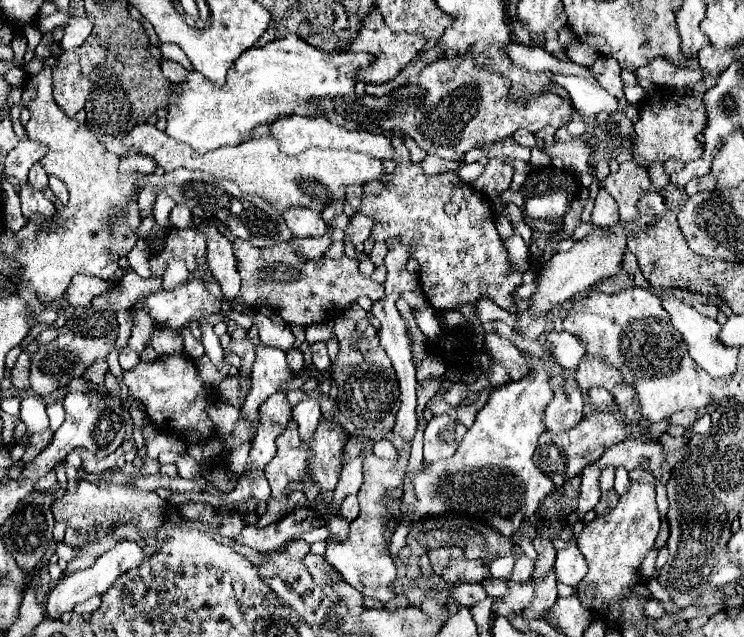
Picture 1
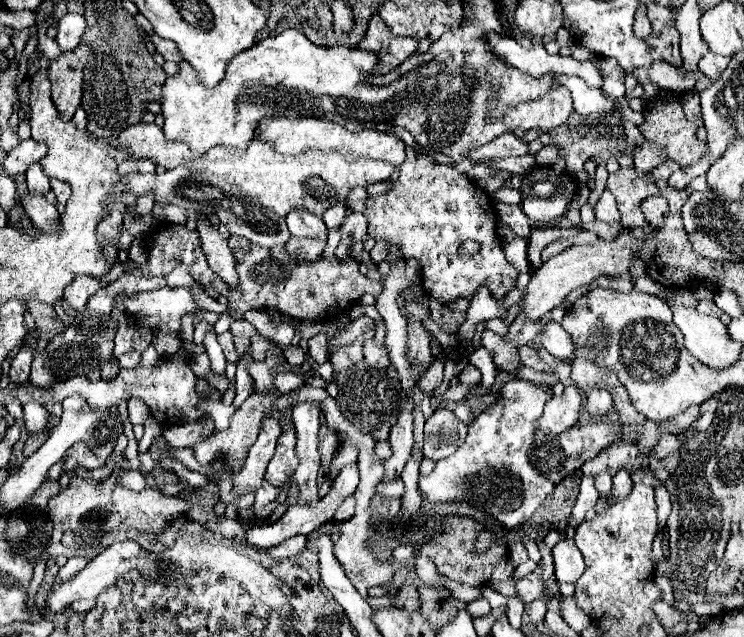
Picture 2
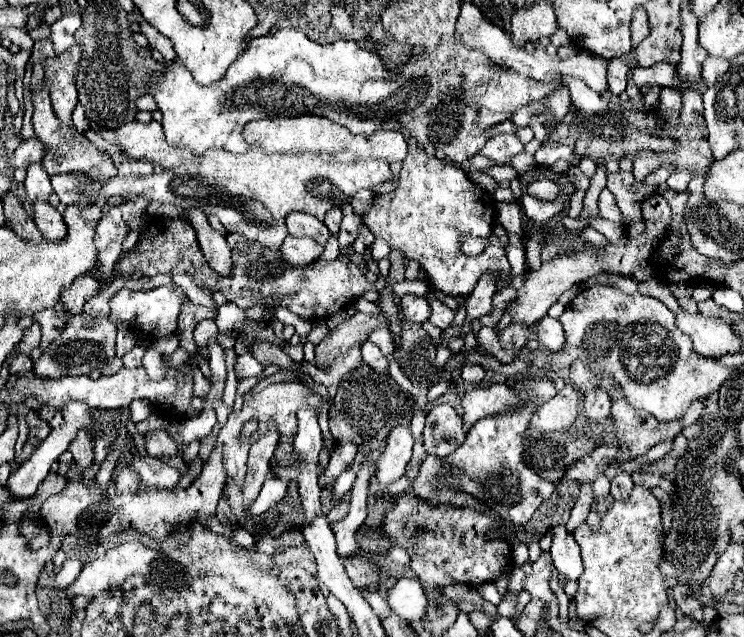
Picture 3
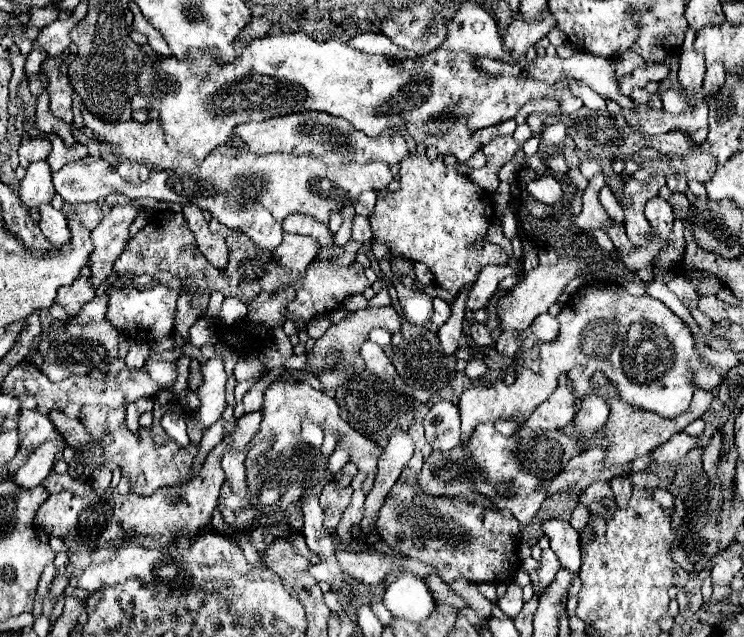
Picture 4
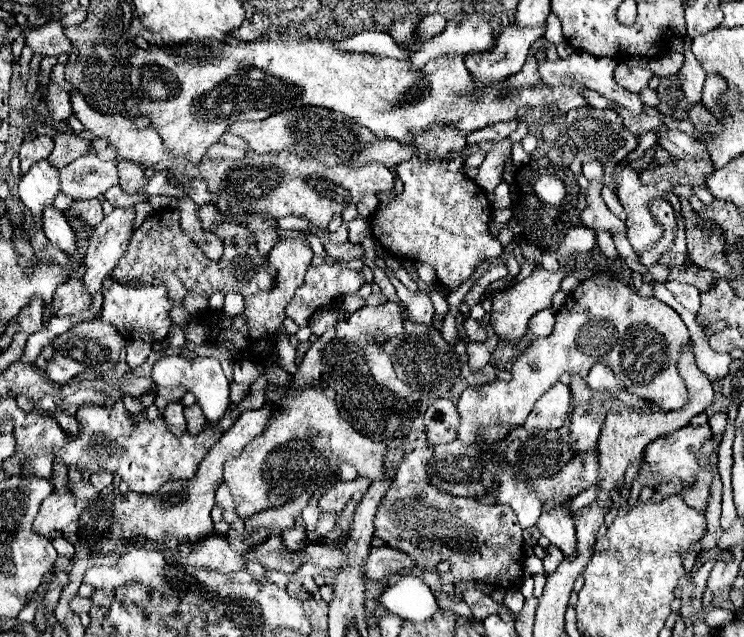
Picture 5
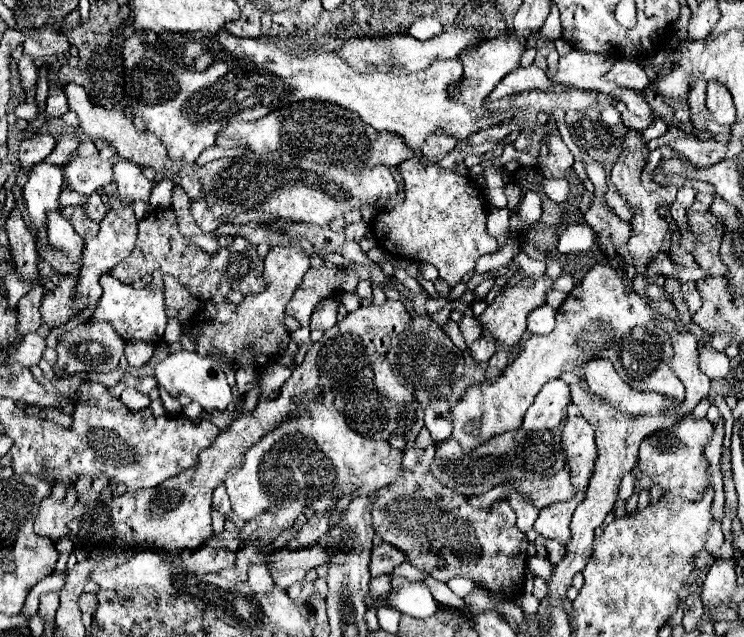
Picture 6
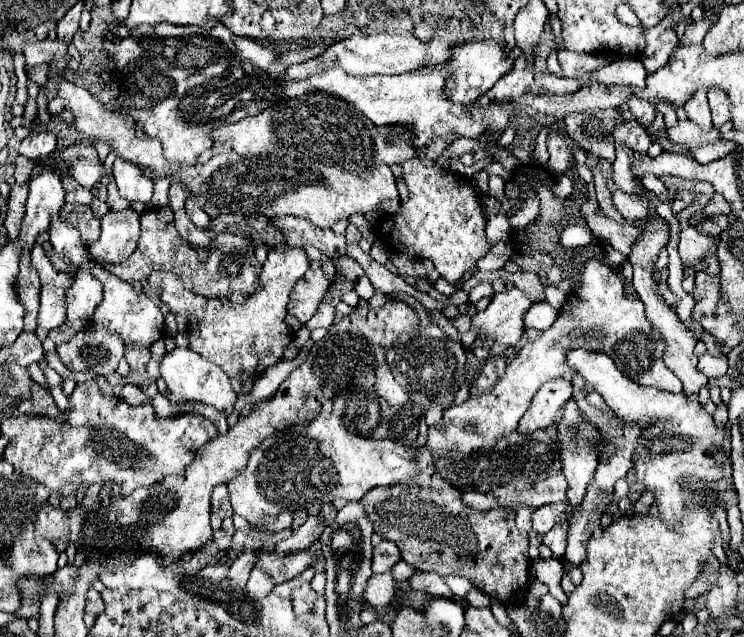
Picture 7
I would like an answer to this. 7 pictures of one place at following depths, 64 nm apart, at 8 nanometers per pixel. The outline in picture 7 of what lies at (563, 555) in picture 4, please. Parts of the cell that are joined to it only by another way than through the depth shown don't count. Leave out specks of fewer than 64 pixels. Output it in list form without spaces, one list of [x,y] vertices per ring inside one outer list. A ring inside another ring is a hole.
[[[554,503],[540,506],[532,512],[532,528],[540,534],[546,534],[554,524],[560,520],[562,512],[566,510],[566,503]]]

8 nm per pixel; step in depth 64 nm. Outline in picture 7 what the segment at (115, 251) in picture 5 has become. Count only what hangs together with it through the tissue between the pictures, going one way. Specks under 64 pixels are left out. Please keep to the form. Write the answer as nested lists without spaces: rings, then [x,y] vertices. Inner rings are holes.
[[[132,208],[122,212],[108,212],[102,216],[102,232],[88,248],[90,260],[100,264],[118,264],[126,260],[140,238],[140,214]],[[82,268],[76,274],[74,284],[66,290],[68,318],[62,326],[58,326],[58,330],[50,330],[48,336],[52,336],[56,344],[62,344],[70,340],[76,332],[88,328],[100,300],[102,300],[102,286],[98,282],[90,282],[90,268]]]

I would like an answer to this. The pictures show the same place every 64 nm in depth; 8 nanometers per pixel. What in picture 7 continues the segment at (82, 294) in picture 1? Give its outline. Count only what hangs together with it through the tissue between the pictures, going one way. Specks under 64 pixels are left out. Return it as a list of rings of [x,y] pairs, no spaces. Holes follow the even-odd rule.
[[[44,254],[44,280],[40,280],[40,314],[38,326],[46,330],[58,328],[66,320],[66,304],[64,294],[72,286],[72,276],[58,272],[52,268],[50,260]]]

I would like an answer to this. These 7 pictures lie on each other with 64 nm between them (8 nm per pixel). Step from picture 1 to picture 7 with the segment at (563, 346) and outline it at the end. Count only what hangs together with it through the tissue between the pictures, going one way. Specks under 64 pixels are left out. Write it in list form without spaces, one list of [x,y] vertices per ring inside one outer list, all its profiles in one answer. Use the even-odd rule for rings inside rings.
[[[538,302],[538,304],[532,304],[530,310],[524,312],[524,326],[536,328],[536,330],[548,330],[556,318],[558,318],[556,308],[552,308],[546,302]]]

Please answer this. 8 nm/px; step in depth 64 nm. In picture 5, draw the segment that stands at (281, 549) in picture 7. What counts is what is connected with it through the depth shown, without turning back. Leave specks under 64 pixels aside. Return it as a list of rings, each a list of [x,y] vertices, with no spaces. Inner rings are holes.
[[[322,512],[318,518],[318,524],[316,524],[316,528],[314,528],[314,532],[308,532],[306,530],[306,542],[314,542],[314,540],[318,540],[318,538],[324,538],[324,536],[328,536],[328,532],[330,530],[334,530],[334,512]]]

